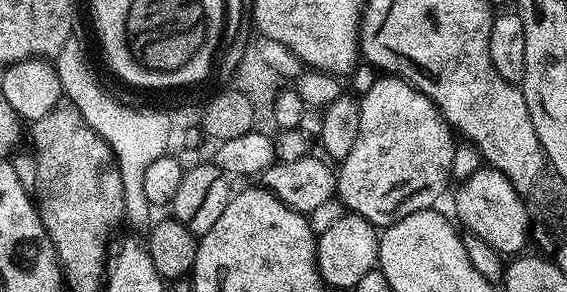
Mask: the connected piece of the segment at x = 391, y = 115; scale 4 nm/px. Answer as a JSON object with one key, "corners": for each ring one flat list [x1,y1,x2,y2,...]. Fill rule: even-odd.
{"corners":[[379,77,371,87,361,96,360,109,360,129,356,136,356,143,352,146,352,151,348,153,346,159,341,160,340,166,337,168,336,174,338,177,337,198,342,198,342,203,347,212,362,215,370,223,374,224,379,229,385,229,392,226,396,221,400,221,404,217,408,217,417,211,428,211,435,206,434,203,446,191,446,182,451,182,452,176,452,153,456,146,456,135,449,123,446,122,439,112,438,107,424,93,420,93,410,83,405,83,402,79,393,77]]}

